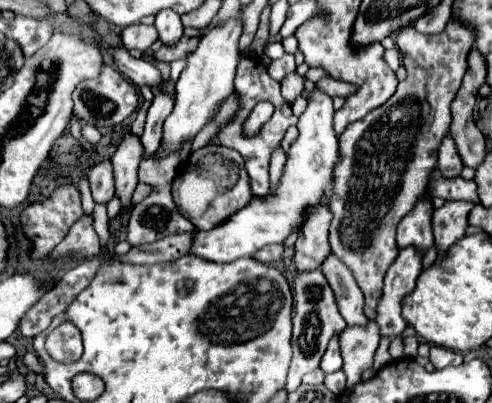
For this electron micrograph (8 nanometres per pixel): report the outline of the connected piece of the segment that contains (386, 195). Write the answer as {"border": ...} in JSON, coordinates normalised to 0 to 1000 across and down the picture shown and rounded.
{"border":[[[913,50],[904,79],[884,89],[852,84],[839,65],[811,74],[803,94],[803,114],[815,129],[827,194],[811,203],[803,233],[783,258],[774,258],[770,268],[758,268],[754,283],[705,313],[705,323],[689,337],[689,407],[681,412],[677,481],[669,501],[669,516],[677,526],[669,605],[673,605],[673,625],[713,665],[730,715],[738,720],[742,779],[750,789],[766,784],[766,754],[778,725],[783,675],[803,650],[803,635],[811,630],[811,615],[803,605],[807,556],[843,511],[852,486],[864,476],[872,432],[888,412],[892,357],[913,333],[913,308],[917,308],[913,263],[937,213],[937,194],[949,174],[949,134],[961,109],[965,109],[961,79],[937,65],[929,50]]]}

